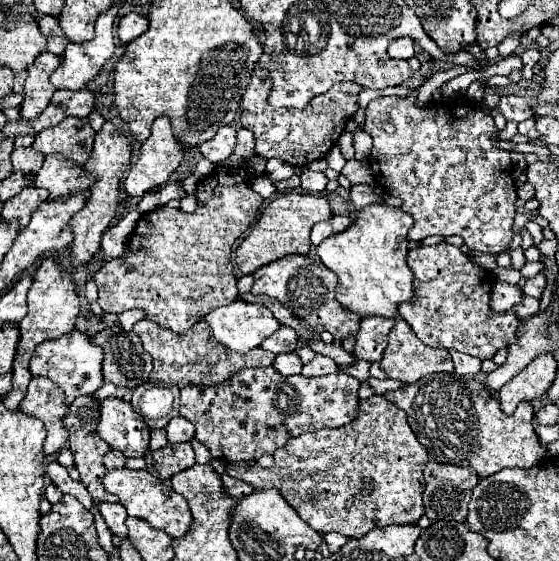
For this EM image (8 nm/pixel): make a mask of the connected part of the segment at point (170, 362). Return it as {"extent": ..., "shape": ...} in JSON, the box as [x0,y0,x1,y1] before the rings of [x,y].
{"extent":[132,319,276,389],"shape":[[[148,319],[138,321],[132,327],[132,331],[140,337],[142,345],[146,347],[146,351],[154,359],[154,369],[150,373],[150,379],[154,383],[172,383],[178,389],[184,389],[188,385],[218,387],[218,385],[226,383],[234,373],[238,373],[246,367],[268,367],[268,365],[272,365],[272,361],[276,357],[276,355],[270,355],[270,351],[264,351],[262,347],[256,347],[254,351],[244,353],[244,355],[230,351],[228,347],[222,347],[222,343],[218,343],[212,337],[210,325],[206,321],[198,321],[184,335],[172,333],[170,329],[164,329],[158,323],[148,321]]]}

